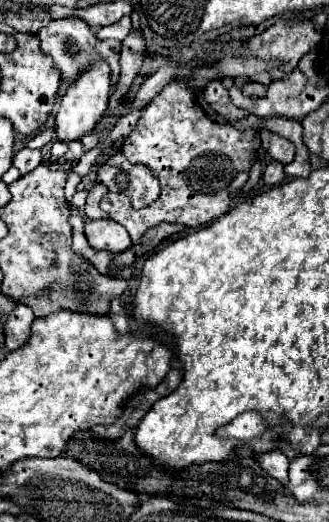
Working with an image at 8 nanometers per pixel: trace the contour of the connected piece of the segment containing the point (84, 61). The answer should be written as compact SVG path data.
M62 19L62 21L50 21L46 27L42 27L38 31L38 39L40 39L40 47L46 55L50 55L54 59L54 63L58 65L62 77L74 81L74 77L78 77L90 63L96 63L98 59L104 59L110 63L112 67L112 81L118 81L118 57L120 57L120 41L116 39L108 39L108 41L98 41L94 37L94 31L82 21L82 19Z

